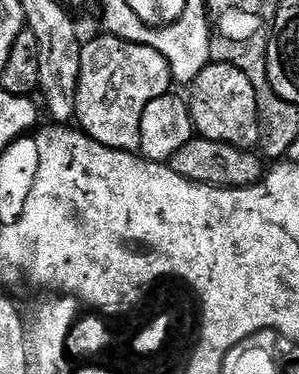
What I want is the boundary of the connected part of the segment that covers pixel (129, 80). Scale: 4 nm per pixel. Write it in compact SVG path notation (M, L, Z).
M106 33L100 36L100 39L95 39L92 43L84 42L79 52L79 84L75 94L74 118L77 123L79 119L78 126L82 131L101 145L118 151L138 152L142 145L142 117L146 107L155 98L161 98L172 90L171 67L157 49L133 44Z

